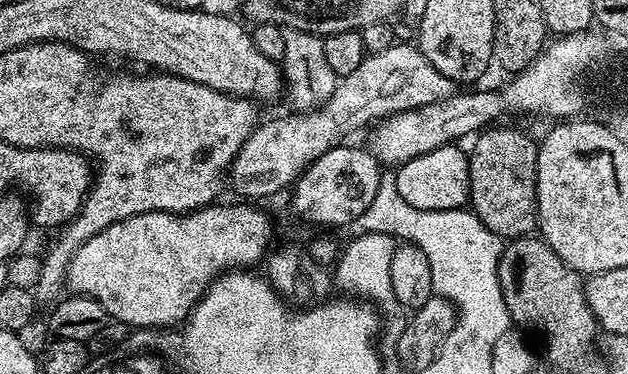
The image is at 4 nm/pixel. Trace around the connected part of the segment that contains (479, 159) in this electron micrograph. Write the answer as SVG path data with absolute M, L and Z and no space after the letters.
M488 128L475 139L468 154L468 196L474 213L501 240L523 238L537 229L536 217L536 152L537 143L531 142L520 130Z

